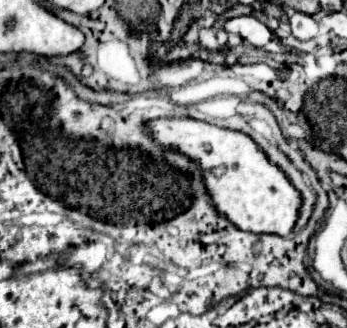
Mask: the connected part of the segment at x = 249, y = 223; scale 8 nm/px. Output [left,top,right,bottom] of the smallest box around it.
[146,117,300,237]

